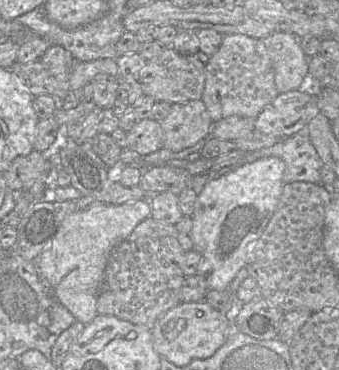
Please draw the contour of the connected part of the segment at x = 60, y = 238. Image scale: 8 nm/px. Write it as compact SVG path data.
M145 199L121 205L96 203L75 210L62 221L51 242L37 257L36 266L52 295L75 320L88 324L96 317L98 295L112 250L129 237L138 224L151 217L151 213L150 202Z

